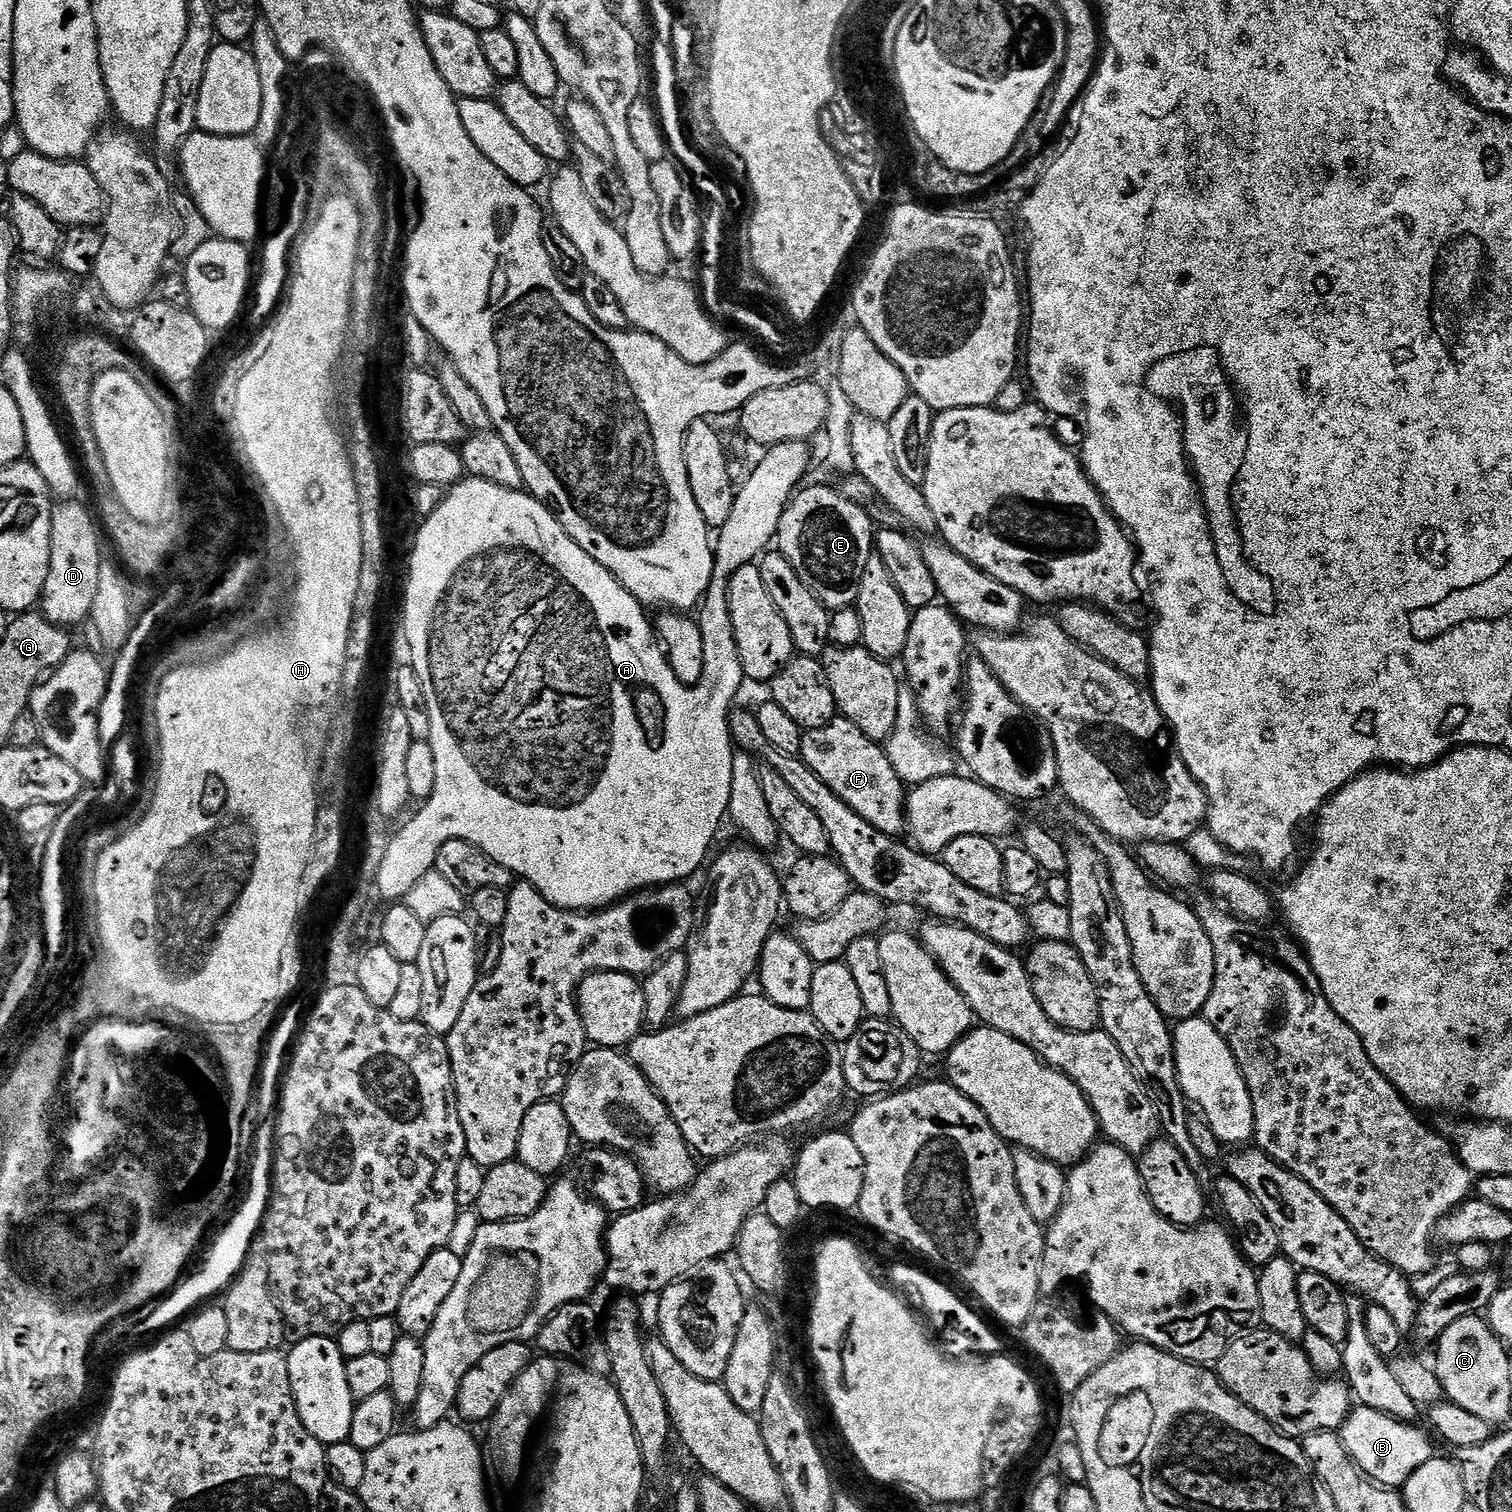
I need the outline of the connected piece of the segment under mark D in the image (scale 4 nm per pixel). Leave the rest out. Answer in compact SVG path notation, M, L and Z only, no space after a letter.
M72 498L57 503L52 509L52 541L50 542L50 574L46 574L44 593L40 595L39 611L44 617L55 624L73 626L89 619L94 606L94 597L98 594L98 578L100 577L100 543L102 532L97 521L77 501Z

